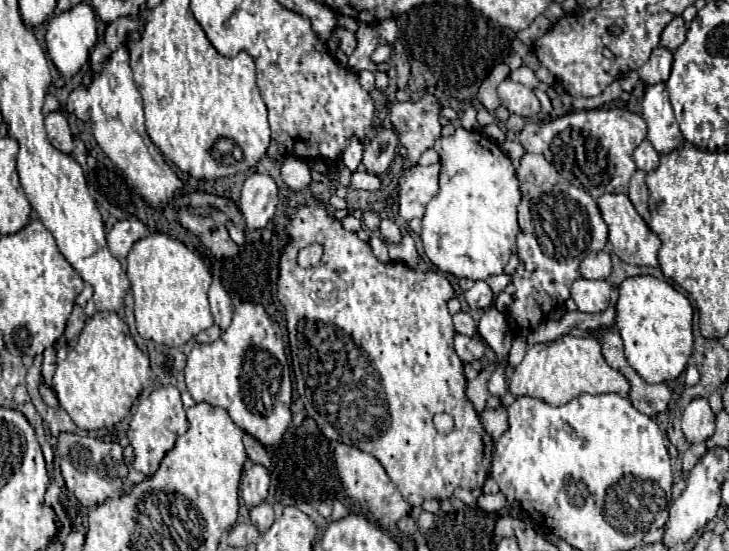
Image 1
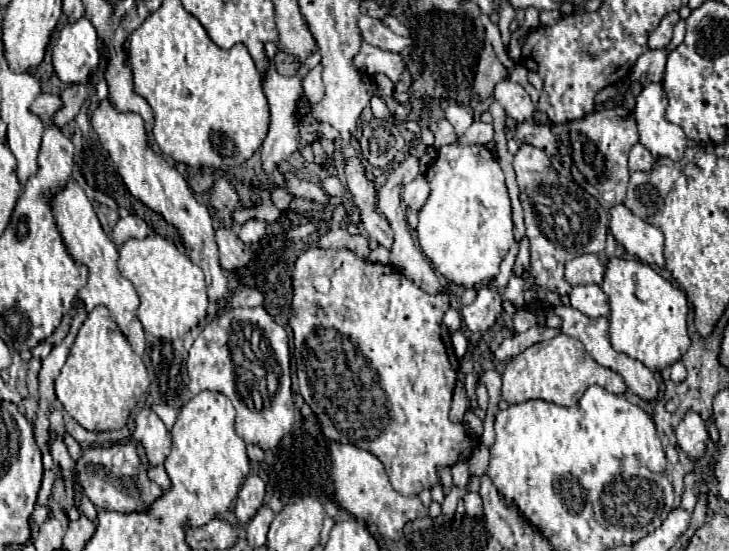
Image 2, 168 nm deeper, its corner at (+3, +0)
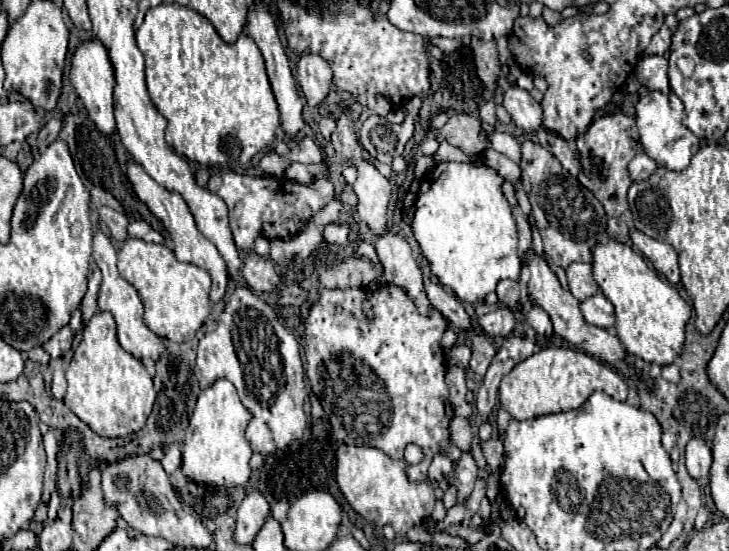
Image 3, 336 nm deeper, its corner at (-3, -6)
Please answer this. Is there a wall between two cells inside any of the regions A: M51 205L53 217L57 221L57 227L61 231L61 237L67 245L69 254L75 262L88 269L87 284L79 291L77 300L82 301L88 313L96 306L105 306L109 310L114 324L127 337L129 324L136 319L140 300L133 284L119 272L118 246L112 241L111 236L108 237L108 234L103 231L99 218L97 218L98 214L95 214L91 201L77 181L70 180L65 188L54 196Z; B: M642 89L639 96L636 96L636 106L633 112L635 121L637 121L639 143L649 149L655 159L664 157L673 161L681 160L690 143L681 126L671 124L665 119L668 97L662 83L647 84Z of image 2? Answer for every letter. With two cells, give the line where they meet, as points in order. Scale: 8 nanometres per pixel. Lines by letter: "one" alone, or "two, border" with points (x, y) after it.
A: one
B: one

